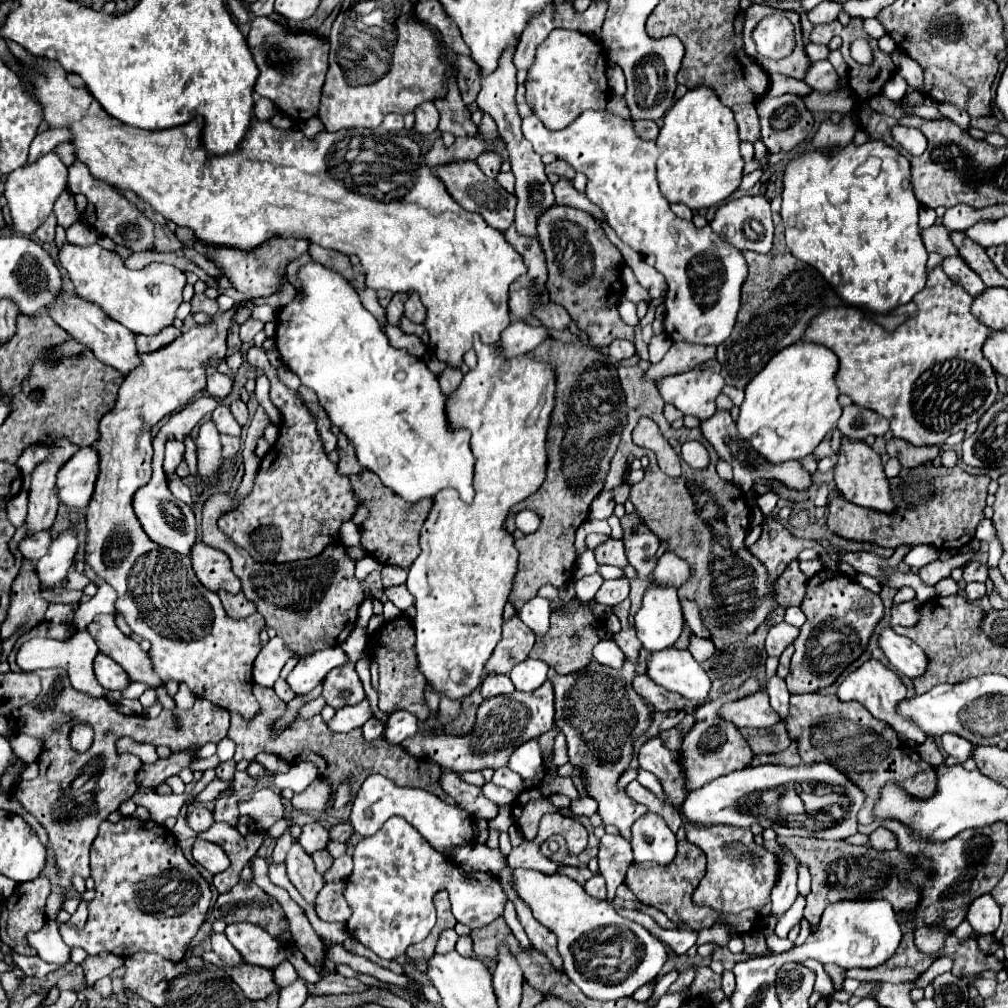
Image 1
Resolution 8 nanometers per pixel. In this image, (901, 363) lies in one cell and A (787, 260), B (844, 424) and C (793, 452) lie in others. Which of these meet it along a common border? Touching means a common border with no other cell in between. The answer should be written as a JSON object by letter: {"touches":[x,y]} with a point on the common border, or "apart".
{"A":{"touches":[821,312]},"B":{"touches":[875,412]},"C":{"touches":[834,354]}}

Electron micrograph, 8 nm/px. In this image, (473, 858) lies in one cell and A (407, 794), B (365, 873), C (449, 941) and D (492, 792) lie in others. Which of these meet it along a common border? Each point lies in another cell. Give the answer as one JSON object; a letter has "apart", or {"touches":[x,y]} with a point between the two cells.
{"A":{"touches":[461,847]},"B":{"touches":[471,870]},"C":"apart","D":"apart"}

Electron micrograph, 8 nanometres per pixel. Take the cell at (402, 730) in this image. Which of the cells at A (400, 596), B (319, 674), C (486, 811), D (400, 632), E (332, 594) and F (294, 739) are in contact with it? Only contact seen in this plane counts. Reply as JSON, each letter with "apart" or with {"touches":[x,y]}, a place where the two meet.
{"A":"apart","B":"apart","C":"apart","D":{"touches":[406,710]},"E":"apart","F":{"touches":[389,742]}}

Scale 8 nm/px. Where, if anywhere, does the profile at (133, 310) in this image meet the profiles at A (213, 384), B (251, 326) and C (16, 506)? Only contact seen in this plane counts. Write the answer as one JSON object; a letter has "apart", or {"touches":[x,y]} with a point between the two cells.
{"A":"apart","B":"apart","C":"apart"}

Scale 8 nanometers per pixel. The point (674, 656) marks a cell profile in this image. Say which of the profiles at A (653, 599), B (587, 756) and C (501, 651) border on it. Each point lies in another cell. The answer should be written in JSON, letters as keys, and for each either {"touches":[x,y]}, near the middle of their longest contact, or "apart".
{"A":{"touches":[662,649]},"B":{"touches":[647,662]},"C":"apart"}

